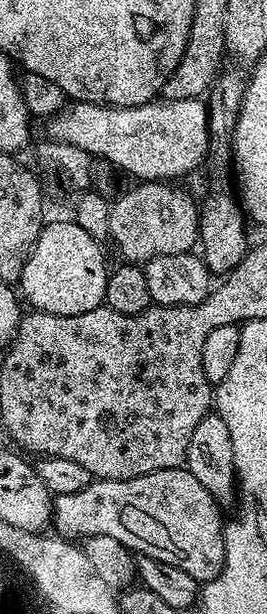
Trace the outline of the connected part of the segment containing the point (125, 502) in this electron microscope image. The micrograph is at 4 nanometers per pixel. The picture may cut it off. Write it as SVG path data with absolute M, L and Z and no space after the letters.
M182 467L122 481L95 479L83 491L75 491L75 495L53 497L51 525L56 536L66 539L91 535L119 539L134 554L179 567L179 571L187 571L198 583L204 583L213 581L223 571L225 531L220 512L207 487Z

